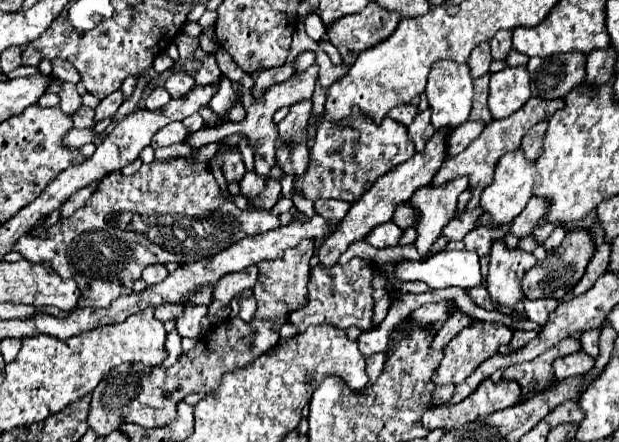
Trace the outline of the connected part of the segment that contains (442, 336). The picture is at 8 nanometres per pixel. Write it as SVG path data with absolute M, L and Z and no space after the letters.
M456 311L456 313L444 323L444 327L438 331L438 335L434 337L430 349L432 349L432 351L442 351L442 349L450 343L450 339L456 337L456 335L458 335L464 327L468 327L468 325L470 325L470 317L468 317L466 313L462 313L462 311Z

